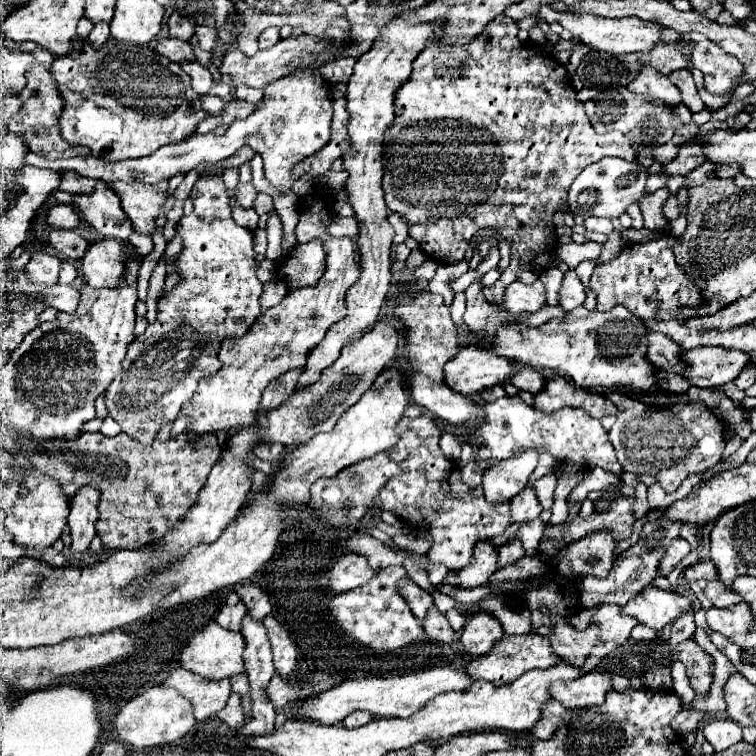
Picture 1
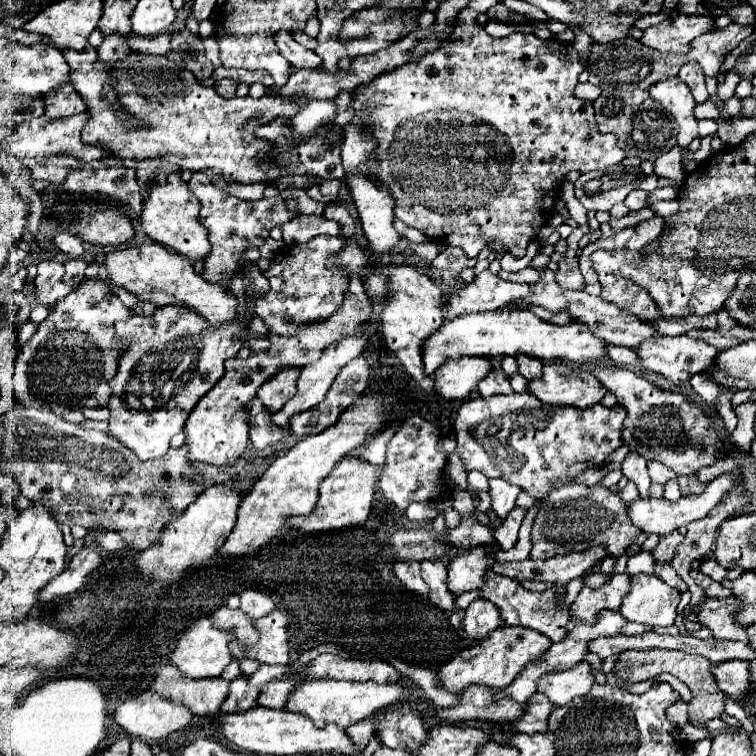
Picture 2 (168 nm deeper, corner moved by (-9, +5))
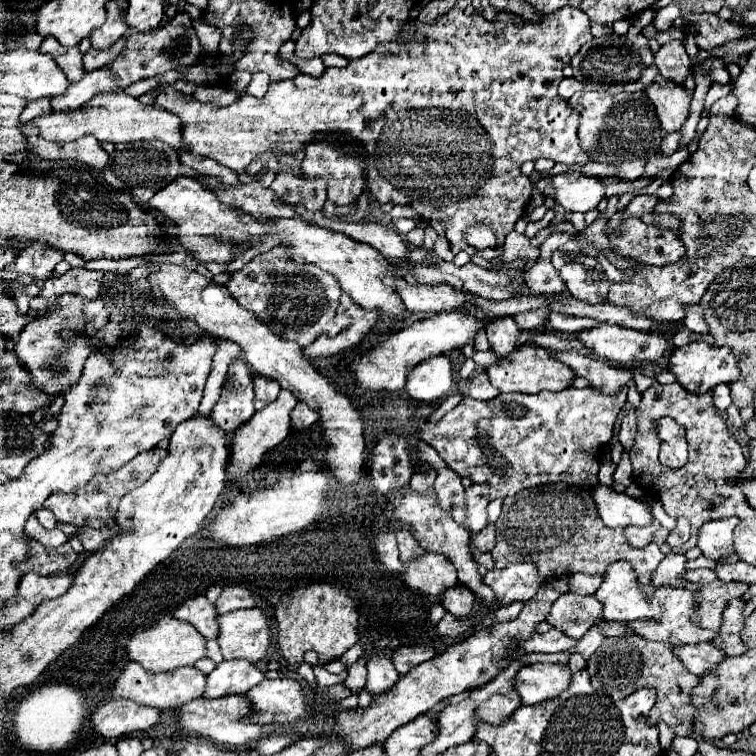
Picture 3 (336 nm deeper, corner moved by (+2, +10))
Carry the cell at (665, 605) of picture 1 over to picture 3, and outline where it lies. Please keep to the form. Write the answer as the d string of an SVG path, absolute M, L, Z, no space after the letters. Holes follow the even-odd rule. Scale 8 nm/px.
M617 561L605 569L595 597L603 603L601 615L607 621L631 623L637 619L651 619L661 615L661 605L655 599L645 599L627 561Z

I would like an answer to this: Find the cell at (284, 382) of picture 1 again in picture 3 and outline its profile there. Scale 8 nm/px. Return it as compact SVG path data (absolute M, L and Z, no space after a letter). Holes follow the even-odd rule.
M257 375L253 383L255 383L255 409L263 409L271 401L275 401L279 391L281 391L277 381L261 377L261 375Z

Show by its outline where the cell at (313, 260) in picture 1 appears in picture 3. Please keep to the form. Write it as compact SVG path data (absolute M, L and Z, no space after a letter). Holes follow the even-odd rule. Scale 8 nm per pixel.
M285 247L257 255L243 269L235 271L225 287L241 307L255 313L257 321L269 325L279 337L297 341L301 347L311 345L319 335L335 337L351 325L347 315L337 313L341 297L339 281L319 267L289 261Z

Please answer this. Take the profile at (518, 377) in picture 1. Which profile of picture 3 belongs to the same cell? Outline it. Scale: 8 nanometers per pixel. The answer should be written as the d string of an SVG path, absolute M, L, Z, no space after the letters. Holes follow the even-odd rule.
M497 317L487 325L487 339L491 343L491 349L499 355L505 357L507 353L519 349L517 337L519 337L519 327L513 321L513 317Z

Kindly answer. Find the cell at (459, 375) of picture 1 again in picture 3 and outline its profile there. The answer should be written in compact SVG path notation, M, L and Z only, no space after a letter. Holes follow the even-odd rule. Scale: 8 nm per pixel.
M437 355L421 361L405 383L405 391L417 401L435 401L449 395L453 387L453 365L447 355Z

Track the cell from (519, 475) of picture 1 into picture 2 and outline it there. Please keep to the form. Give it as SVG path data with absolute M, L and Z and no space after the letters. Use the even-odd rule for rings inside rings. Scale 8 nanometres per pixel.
M492 478L488 494L492 498L494 512L498 514L498 518L504 518L516 506L516 498L520 494L520 488L512 486L510 482L504 482L504 478Z

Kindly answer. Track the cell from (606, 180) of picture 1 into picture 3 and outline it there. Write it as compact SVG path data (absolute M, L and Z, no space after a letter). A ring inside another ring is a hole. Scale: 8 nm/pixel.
M561 173L551 177L553 181L553 199L567 213L587 213L599 205L605 197L603 181L595 177L583 177L579 173Z

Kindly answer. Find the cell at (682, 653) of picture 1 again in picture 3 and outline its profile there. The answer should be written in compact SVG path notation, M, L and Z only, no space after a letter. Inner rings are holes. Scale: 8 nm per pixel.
M637 635L605 637L597 651L589 657L587 673L593 687L613 699L627 697L629 693L643 687L655 689L657 701L649 711L649 723L655 727L659 721L663 721L675 731L675 735L691 735L691 721L697 709L689 705L689 691L699 683L699 677L693 677L693 673L683 667L683 663L671 653L671 647L641 639Z

